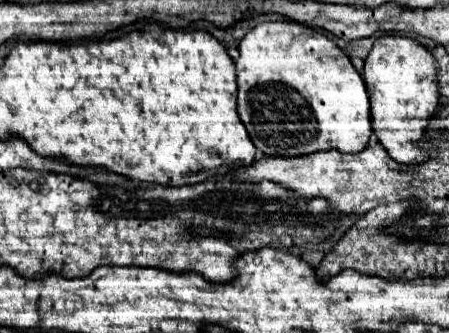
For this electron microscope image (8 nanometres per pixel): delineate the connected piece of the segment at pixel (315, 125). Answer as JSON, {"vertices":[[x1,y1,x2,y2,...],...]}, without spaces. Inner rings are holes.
{"vertices":[[291,21,259,23,241,39,235,65,239,85,237,111,251,141,265,155,299,157,327,149,357,153,367,147,373,129,365,81,351,65,349,57,323,33]]}

